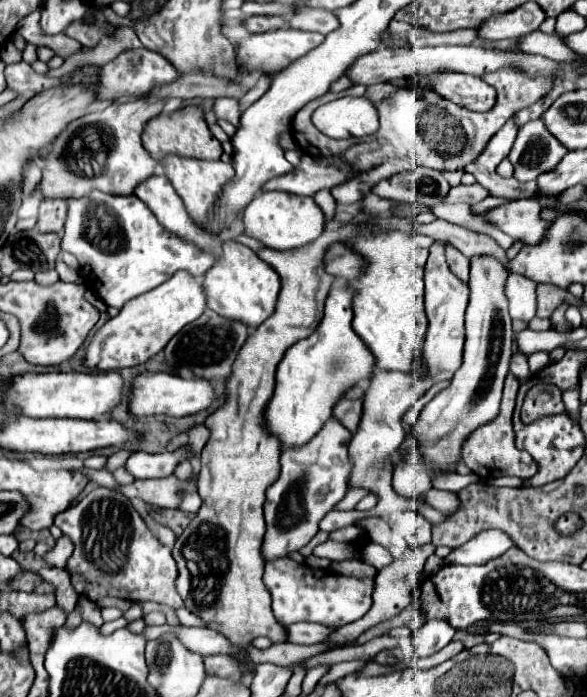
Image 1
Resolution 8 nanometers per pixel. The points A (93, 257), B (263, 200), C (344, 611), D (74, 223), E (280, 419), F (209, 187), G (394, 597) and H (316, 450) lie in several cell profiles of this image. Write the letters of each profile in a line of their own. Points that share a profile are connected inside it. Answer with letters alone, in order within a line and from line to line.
A D
B
C
E
F
G
H

